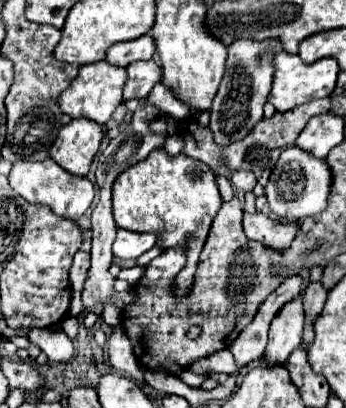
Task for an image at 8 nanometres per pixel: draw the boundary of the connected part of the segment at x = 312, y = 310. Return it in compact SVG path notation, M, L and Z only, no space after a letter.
M320 281L308 283L308 287L304 291L304 313L306 313L306 325L304 325L304 337L302 337L304 345L314 339L312 321L322 311L322 307L326 303L326 295L328 295L328 291L324 289L324 285Z

